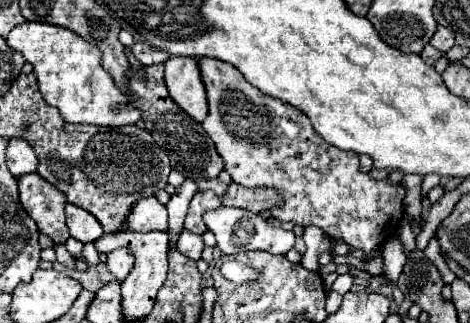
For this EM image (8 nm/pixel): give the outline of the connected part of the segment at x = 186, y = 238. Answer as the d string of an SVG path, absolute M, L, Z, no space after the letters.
M185 229L181 233L179 241L177 241L177 249L185 257L189 257L193 261L199 261L201 259L201 251L203 251L203 239L201 239L201 235L195 235L195 233L191 233L191 231Z

